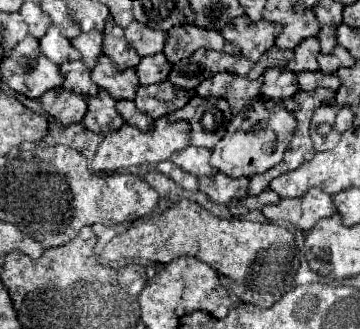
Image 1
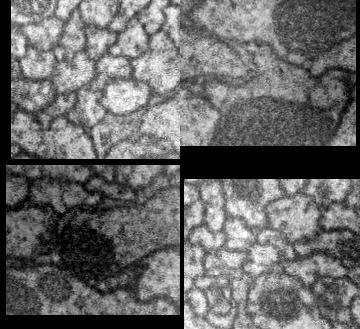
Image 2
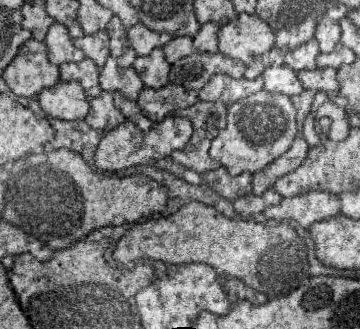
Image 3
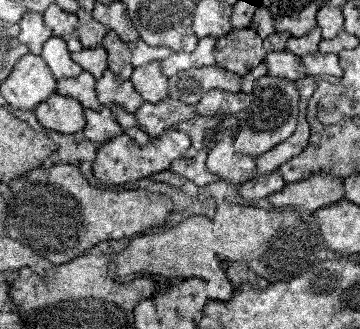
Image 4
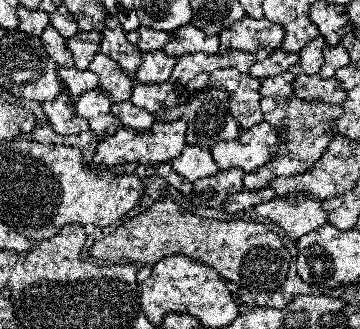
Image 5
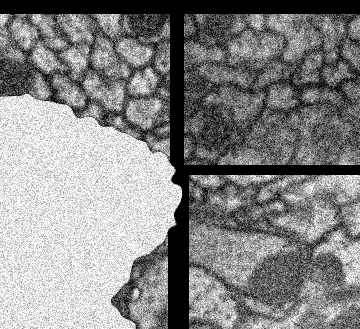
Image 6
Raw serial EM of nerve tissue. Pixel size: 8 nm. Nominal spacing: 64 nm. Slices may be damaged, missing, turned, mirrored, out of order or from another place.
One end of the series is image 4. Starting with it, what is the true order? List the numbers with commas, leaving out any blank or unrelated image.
4, 3, 2, 1, 6, 5

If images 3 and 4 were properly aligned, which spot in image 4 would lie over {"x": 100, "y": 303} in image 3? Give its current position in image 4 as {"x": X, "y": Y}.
{"x": 97, "y": 317}

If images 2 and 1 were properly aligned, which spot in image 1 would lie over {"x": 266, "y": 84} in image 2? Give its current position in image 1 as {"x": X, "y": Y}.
{"x": 88, "y": 268}

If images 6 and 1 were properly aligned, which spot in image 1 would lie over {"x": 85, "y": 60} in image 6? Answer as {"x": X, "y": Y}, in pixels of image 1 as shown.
{"x": 96, "y": 46}

